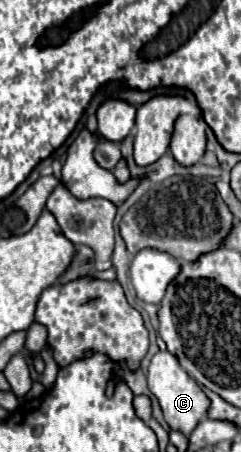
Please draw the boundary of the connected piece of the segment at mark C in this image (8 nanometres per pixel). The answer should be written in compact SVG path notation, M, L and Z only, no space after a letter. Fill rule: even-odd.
M158 352L150 366L148 366L148 390L158 398L164 420L168 422L168 426L172 430L180 430L186 436L192 434L192 430L196 428L198 420L206 414L210 400L206 398L206 394L200 390L200 386L196 384L194 378L190 378L182 366L178 364L178 358L170 352Z

